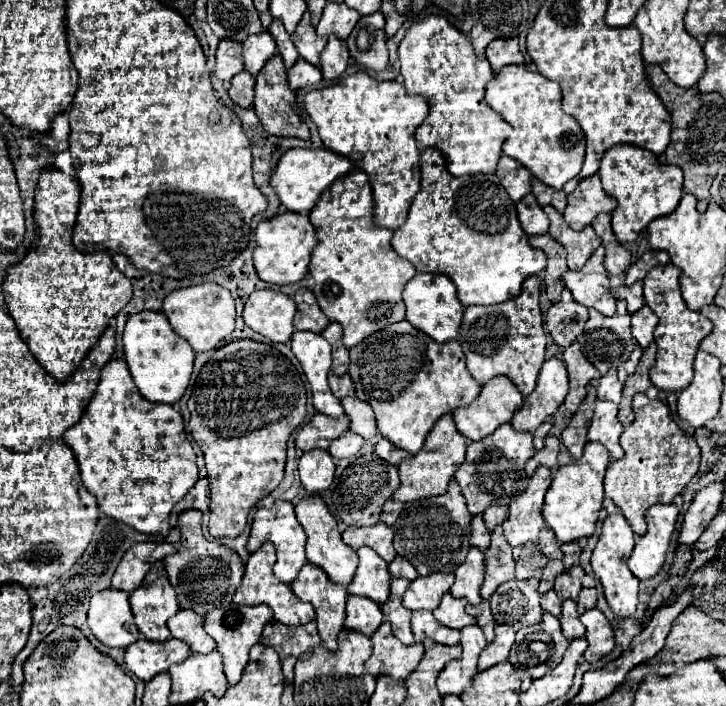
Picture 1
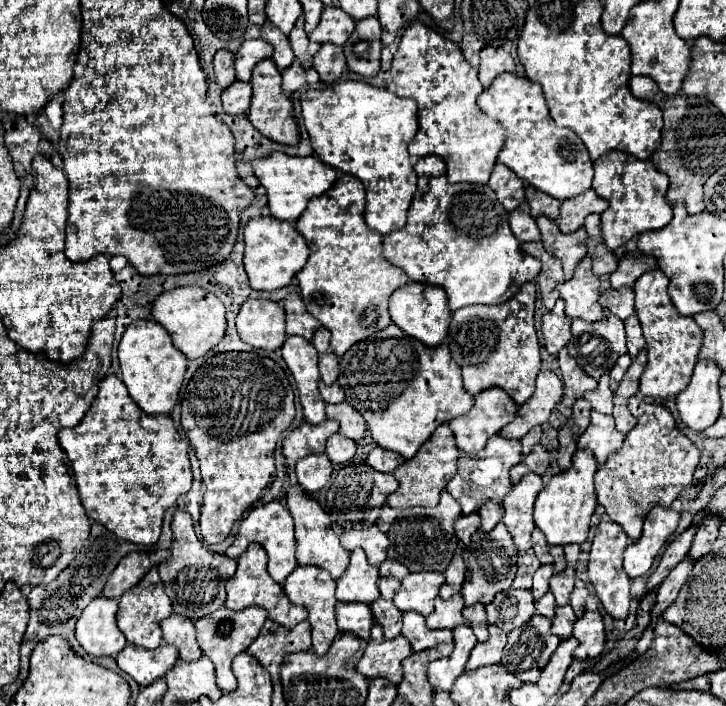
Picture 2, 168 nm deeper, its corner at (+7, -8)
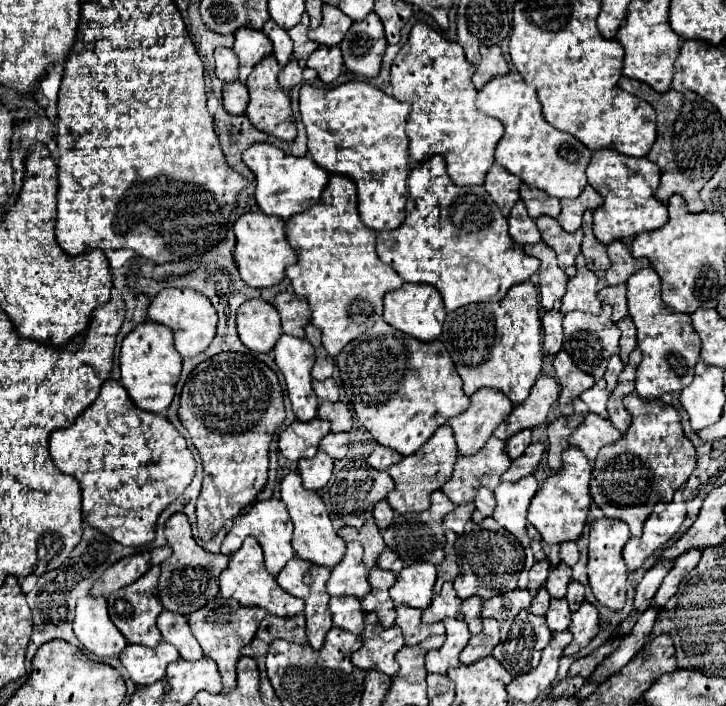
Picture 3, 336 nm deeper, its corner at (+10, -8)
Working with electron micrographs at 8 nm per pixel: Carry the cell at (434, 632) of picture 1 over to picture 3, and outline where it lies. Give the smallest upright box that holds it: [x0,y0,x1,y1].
[395,604,445,646]

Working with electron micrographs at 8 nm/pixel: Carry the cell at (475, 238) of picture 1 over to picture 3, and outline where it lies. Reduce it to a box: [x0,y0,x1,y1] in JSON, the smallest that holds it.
[377,156,539,312]

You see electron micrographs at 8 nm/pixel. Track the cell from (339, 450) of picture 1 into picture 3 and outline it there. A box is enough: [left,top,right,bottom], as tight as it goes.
[319,432,349,458]

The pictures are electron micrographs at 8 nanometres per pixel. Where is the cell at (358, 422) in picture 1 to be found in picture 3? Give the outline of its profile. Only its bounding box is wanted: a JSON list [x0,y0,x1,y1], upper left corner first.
[317,402,353,432]

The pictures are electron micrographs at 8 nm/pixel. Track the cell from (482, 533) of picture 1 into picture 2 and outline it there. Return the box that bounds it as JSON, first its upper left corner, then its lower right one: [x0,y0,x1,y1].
[454,514,480,544]

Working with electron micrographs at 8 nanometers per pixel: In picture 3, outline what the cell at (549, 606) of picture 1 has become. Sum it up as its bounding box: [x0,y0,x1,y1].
[529,588,551,616]

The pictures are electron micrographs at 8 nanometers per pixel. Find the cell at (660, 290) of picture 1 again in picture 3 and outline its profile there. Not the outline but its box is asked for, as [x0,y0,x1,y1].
[627,268,701,400]

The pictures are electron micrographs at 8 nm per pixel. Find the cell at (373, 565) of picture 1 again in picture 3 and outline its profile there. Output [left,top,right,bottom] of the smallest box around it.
[327,542,371,598]

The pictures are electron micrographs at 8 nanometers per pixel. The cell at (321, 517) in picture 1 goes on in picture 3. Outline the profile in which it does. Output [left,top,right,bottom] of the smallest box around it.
[281,472,345,568]

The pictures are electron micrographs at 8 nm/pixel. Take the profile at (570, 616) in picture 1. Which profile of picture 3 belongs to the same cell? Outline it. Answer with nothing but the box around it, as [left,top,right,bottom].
[545,600,571,632]

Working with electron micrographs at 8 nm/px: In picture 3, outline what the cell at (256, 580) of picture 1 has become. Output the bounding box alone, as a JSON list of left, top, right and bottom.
[219,538,305,616]

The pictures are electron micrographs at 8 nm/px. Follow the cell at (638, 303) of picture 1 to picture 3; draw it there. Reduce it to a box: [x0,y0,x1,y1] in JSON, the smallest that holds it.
[597,284,627,322]

